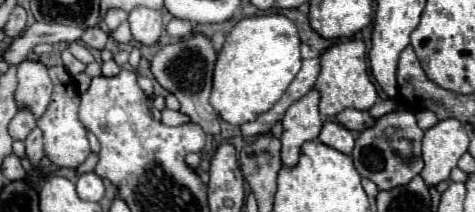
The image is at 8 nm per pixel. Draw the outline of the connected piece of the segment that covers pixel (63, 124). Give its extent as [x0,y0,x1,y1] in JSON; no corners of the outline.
[38,66,90,168]

